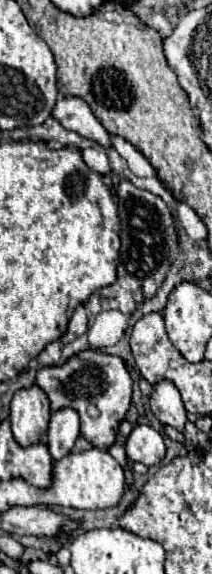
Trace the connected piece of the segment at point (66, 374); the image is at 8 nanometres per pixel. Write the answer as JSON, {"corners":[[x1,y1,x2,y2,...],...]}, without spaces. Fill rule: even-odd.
{"corners":[[90,349,74,355,64,365,42,367,36,375,36,385,46,391,52,411,60,407,72,407,78,411,80,433,98,449,108,449,114,443,118,425,126,417,132,401,132,379,122,359],[90,403,94,403,100,409,100,415,96,419,92,419,86,413]]}

